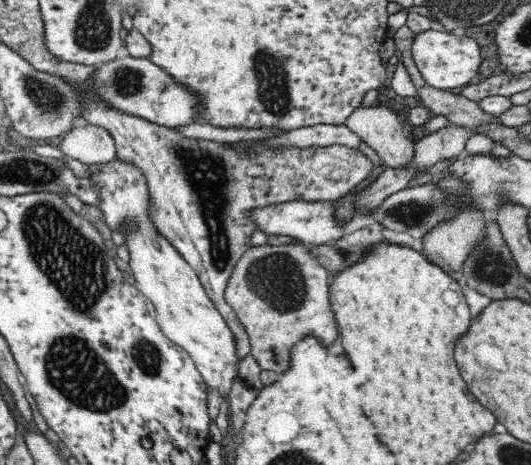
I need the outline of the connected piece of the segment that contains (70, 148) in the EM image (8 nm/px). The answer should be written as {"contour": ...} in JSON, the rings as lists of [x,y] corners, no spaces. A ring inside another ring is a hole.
{"contour":[[[88,123],[86,126],[67,131],[60,147],[63,154],[83,164],[104,164],[117,154],[115,139],[102,126]]]}

